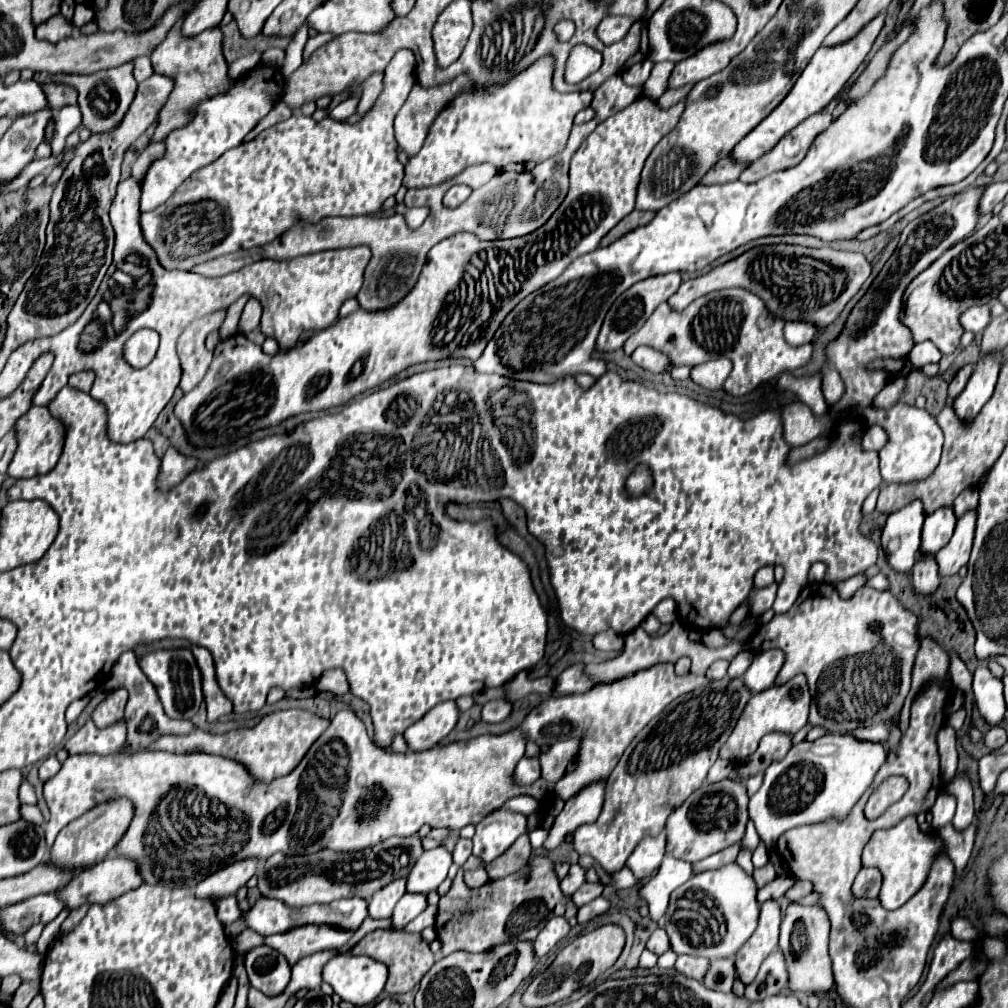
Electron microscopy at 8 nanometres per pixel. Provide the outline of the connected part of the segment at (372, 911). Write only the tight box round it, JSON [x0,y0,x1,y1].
[368,878,406,918]

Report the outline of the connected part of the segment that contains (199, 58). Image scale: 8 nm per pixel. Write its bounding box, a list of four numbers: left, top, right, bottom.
[150,22,232,144]

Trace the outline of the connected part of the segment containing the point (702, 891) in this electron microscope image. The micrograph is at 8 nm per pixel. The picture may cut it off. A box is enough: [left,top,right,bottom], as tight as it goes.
[664,862,760,958]

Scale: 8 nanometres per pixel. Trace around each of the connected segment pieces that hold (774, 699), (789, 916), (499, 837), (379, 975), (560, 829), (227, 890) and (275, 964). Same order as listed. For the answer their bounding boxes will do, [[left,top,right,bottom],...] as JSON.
[[720,674,810,764],[780,904,832,992],[472,810,528,866],[322,954,388,1006],[544,782,604,850],[196,858,258,900],[246,946,290,996]]

